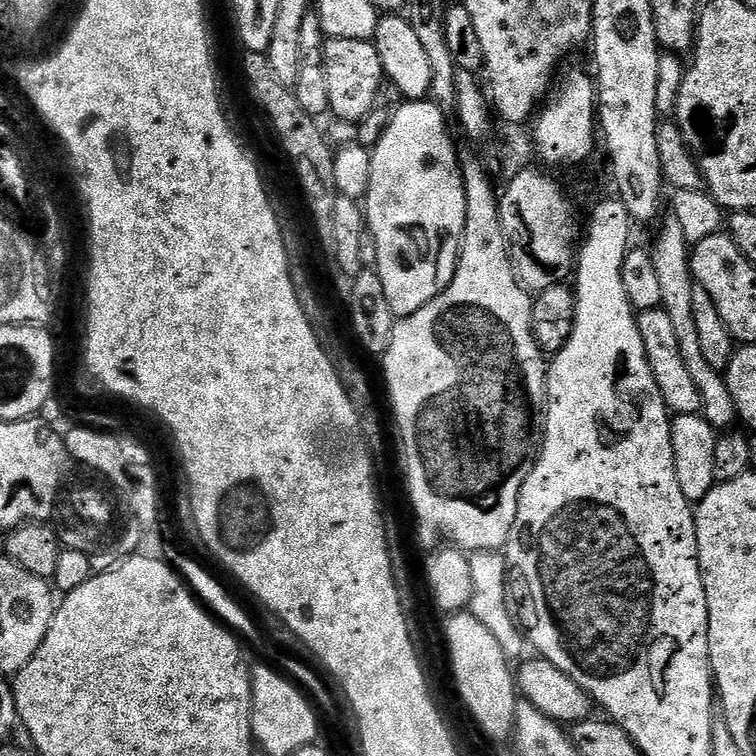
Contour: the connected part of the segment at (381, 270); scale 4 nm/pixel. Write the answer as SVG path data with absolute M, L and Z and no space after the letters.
M427 99L401 105L396 113L391 113L388 128L371 149L370 186L366 197L366 228L378 244L374 271L382 278L386 302L390 302L390 310L398 318L422 310L422 306L450 286L466 226L466 190L460 173L462 156L456 153L456 144L448 133L445 112Z

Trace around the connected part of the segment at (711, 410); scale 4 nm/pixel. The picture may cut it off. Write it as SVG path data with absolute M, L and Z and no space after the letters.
M668 214L663 217L664 229L660 232L660 237L656 240L656 245L651 245L652 261L654 271L658 273L658 286L662 286L662 298L660 303L666 314L670 314L670 322L678 334L678 350L682 350L682 362L686 362L686 370L690 370L690 378L694 378L694 386L698 386L700 395L700 412L704 420L710 422L710 426L717 430L728 428L733 423L737 423L736 407L734 398L730 398L730 390L726 386L723 375L710 362L706 362L706 357L702 355L702 346L698 339L698 325L694 322L694 281L692 278L692 262L690 259L690 245L686 234L682 234L682 226L678 223L678 218Z

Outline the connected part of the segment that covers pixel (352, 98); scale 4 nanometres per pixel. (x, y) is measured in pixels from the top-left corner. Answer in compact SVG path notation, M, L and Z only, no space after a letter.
M328 38L323 41L324 56L322 63L324 66L324 77L326 86L330 90L330 112L337 120L347 120L349 122L359 122L366 114L370 114L373 108L377 107L380 96L380 87L385 87L386 77L382 58L378 58L378 50L372 40L355 40L354 38Z

